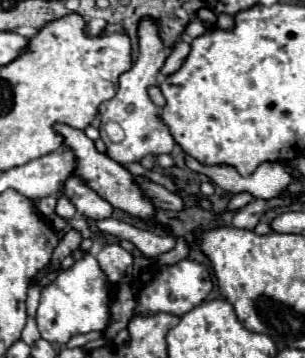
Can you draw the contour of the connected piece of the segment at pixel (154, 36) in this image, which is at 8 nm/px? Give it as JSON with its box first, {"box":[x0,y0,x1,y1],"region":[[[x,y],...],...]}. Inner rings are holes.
{"box":[99,17,175,165],"region":[[[141,17],[139,27],[137,27],[137,37],[139,37],[139,57],[135,61],[135,65],[121,75],[119,79],[119,91],[113,99],[109,99],[105,103],[105,111],[101,115],[101,125],[99,128],[100,138],[104,141],[106,146],[106,153],[127,165],[127,163],[135,163],[141,161],[145,155],[169,155],[175,139],[167,127],[167,123],[161,119],[161,109],[155,107],[155,103],[149,97],[149,89],[159,85],[157,77],[161,67],[165,65],[167,59],[167,47],[161,39],[161,25],[157,19],[153,17]],[[109,122],[118,123],[122,129],[125,129],[125,139],[121,142],[109,141],[109,137],[105,131],[105,126]]]}

